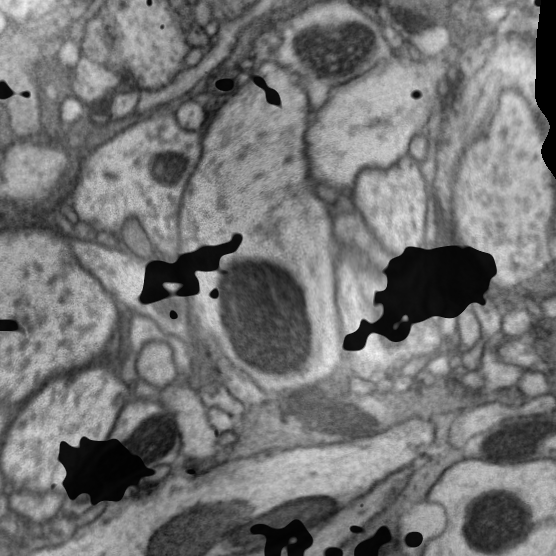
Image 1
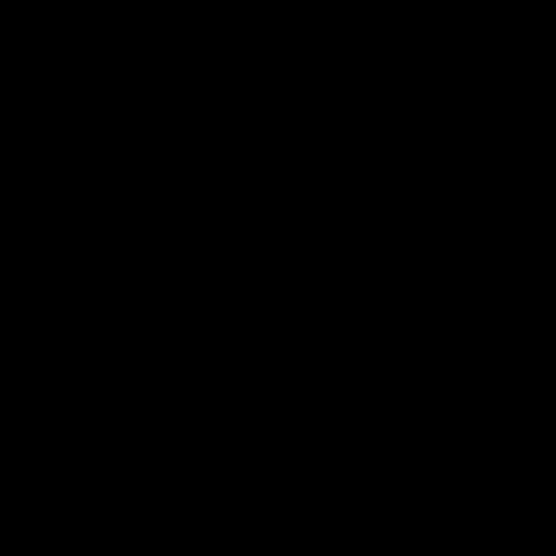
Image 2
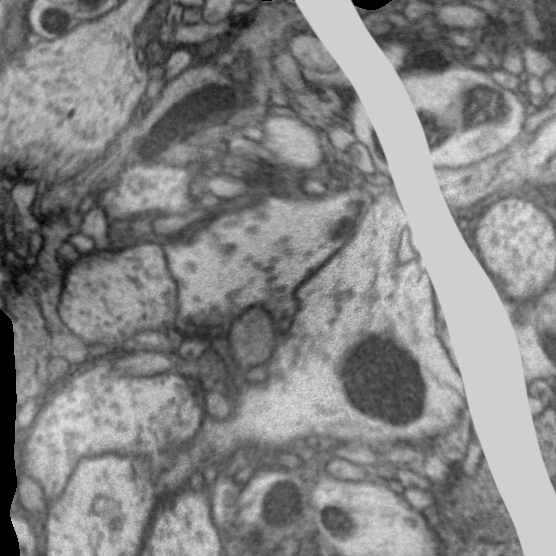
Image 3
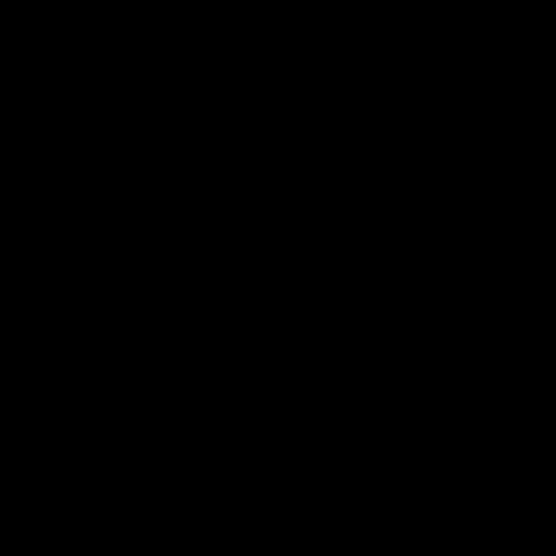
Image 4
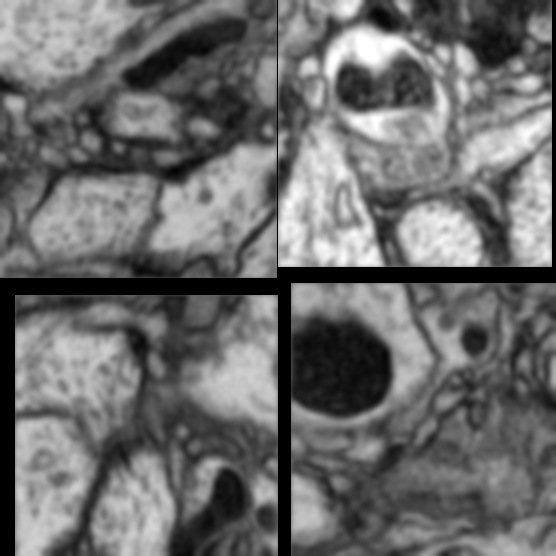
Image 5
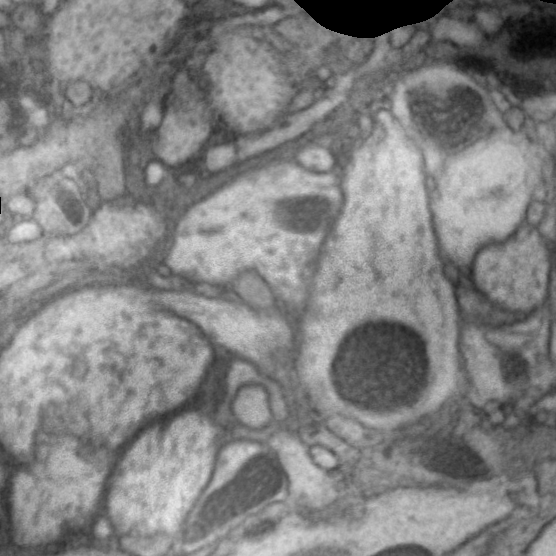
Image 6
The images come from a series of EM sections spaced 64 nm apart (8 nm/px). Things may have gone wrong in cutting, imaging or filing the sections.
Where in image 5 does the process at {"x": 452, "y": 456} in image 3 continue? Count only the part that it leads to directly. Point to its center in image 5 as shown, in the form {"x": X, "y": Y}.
{"x": 462, "y": 345}

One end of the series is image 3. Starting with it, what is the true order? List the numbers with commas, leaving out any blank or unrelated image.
3, 5, 6, 1

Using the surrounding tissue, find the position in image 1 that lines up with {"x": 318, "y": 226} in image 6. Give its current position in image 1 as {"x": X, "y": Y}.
{"x": 179, "y": 181}

